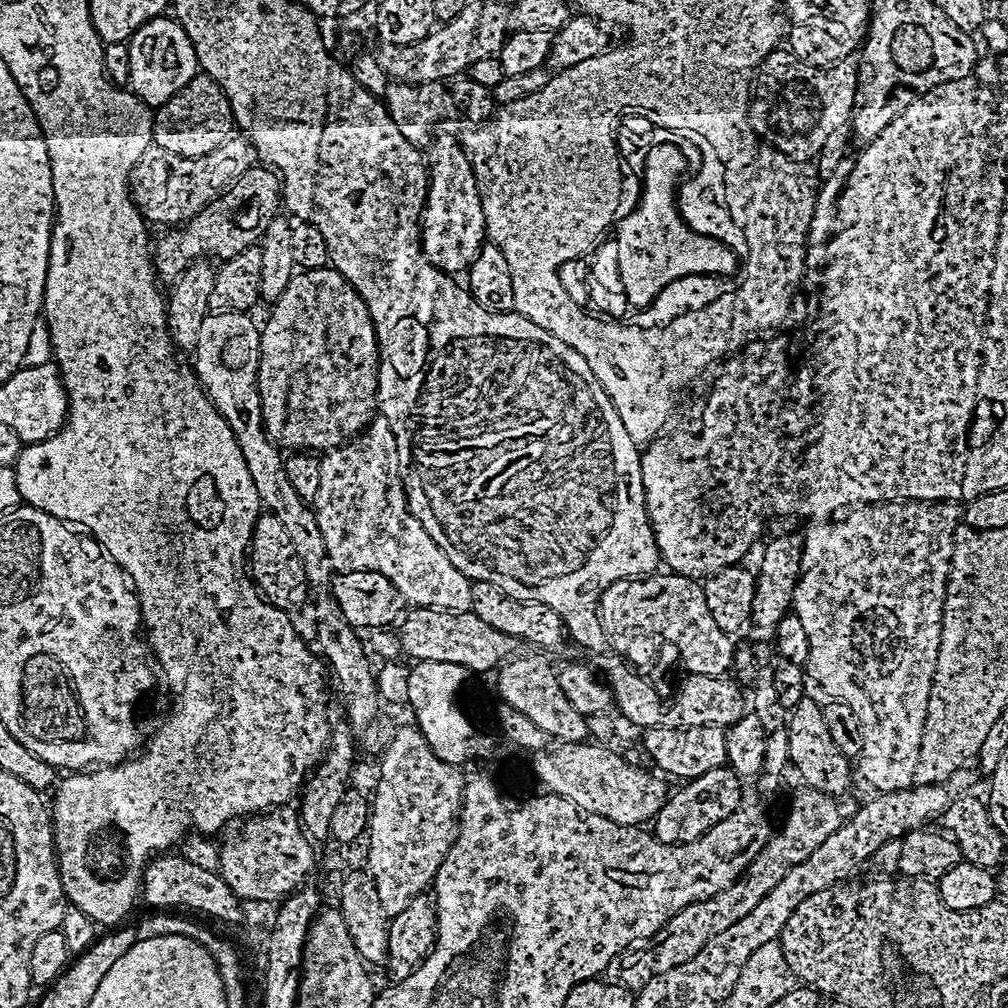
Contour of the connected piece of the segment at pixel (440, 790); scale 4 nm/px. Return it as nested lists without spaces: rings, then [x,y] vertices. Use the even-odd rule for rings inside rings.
[[[415,726],[400,728],[388,740],[384,757],[380,760],[380,777],[376,780],[376,797],[370,800],[368,814],[368,863],[366,868],[377,886],[379,901],[387,916],[394,917],[416,896],[421,895],[436,879],[438,866],[446,858],[450,846],[456,840],[460,799],[464,796],[466,776],[457,765],[442,762],[426,742],[420,729]]]

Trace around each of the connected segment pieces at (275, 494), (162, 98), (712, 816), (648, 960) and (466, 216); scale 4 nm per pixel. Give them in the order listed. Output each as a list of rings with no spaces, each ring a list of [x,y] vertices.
[[[212,312],[204,317],[194,349],[195,379],[236,435],[242,458],[246,458],[246,470],[250,470],[250,478],[254,478],[254,490],[258,490],[260,503],[267,511],[275,514],[278,522],[282,522],[290,542],[294,542],[294,554],[298,554],[302,562],[309,585],[313,589],[327,589],[334,579],[334,569],[332,559],[328,557],[326,542],[322,539],[322,530],[318,530],[315,507],[302,499],[294,486],[290,486],[290,478],[284,469],[284,456],[268,435],[264,415],[260,413],[260,391],[256,388],[260,328],[250,317],[242,312]]]
[[[161,14],[155,20],[147,20],[126,41],[128,53],[128,84],[138,99],[149,106],[159,106],[189,84],[198,74],[196,51],[186,34],[183,23],[175,24]]]
[[[715,768],[706,770],[698,778],[681,783],[680,789],[673,791],[669,795],[668,801],[658,810],[654,817],[654,835],[657,840],[664,841],[665,844],[675,844],[685,840],[697,840],[706,830],[718,826],[722,818],[730,818],[741,807],[740,804],[740,784],[741,777],[737,776],[731,768]]]
[[[807,786],[801,789],[792,796],[784,825],[769,835],[762,850],[748,863],[747,870],[729,888],[686,906],[671,916],[650,939],[622,949],[608,964],[607,975],[623,988],[639,990],[650,982],[650,978],[666,974],[666,970],[674,970],[674,966],[682,966],[682,962],[690,962],[690,958],[694,958],[694,954],[698,954],[714,934],[722,934],[722,930],[734,926],[738,918],[750,914],[750,910],[754,910],[754,906],[758,906],[758,902],[762,902],[762,898],[766,898],[766,894],[786,878],[790,869],[810,858],[810,854],[814,854],[814,850],[818,850],[818,846],[822,846],[822,842],[826,842],[826,838],[830,838],[830,834],[844,823],[846,812],[840,809],[841,801],[837,797]]]
[[[438,136],[431,141],[428,202],[422,217],[424,255],[435,268],[457,268],[460,274],[464,274],[471,268],[480,245],[486,240],[480,185],[472,173],[472,162],[463,143],[457,137],[455,140],[452,136]]]

